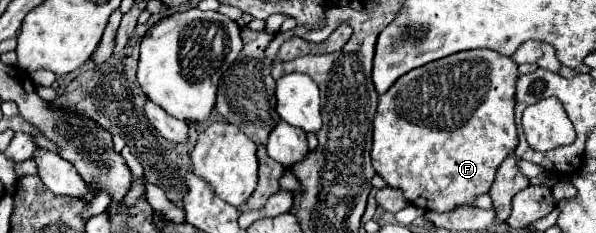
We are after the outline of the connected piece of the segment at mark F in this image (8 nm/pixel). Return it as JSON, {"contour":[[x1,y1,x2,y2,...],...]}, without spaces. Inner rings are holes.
{"contour":[[464,50,460,54,452,54,452,58,442,58,440,62,430,62,426,66,420,66,416,70,410,70,408,74,404,74,404,78,396,80,394,86,388,90,388,94,380,96,380,104,374,116,374,144,372,144,372,166,376,170,378,176,384,178,384,182,390,188,398,188,402,190,404,198,424,210,432,210,438,214,446,214,446,212,454,212,462,206,474,206,474,200,482,194,488,194,494,178,496,178,496,170,498,166,504,162,504,158,514,152,516,144,518,144,518,132,516,132,516,118,514,118,514,94,516,94,516,80,518,80,518,66,516,62,512,62,512,56,504,56,496,50]]}

